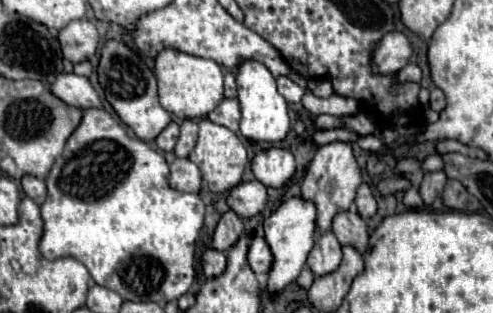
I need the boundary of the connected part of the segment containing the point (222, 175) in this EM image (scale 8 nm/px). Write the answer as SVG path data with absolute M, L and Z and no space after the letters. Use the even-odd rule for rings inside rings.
M209 119L199 121L199 139L197 139L197 145L191 151L189 159L201 169L201 175L203 175L203 181L205 181L207 189L213 191L213 193L229 191L235 185L239 185L241 177L243 177L243 169L245 169L245 165L249 161L247 149L239 141L239 137L233 131L229 131L227 127L217 125L217 123L209 121Z

